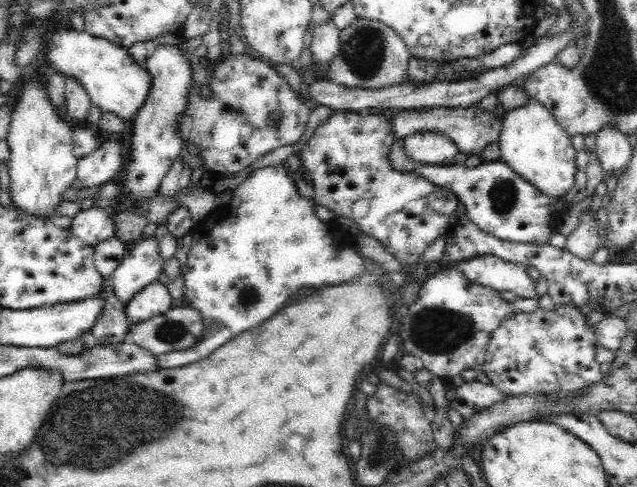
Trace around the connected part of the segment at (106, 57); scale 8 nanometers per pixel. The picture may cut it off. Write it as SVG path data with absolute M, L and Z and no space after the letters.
M75 28L59 30L51 36L47 50L47 60L51 68L61 72L61 75L77 79L94 106L101 108L102 112L113 112L123 121L134 118L153 86L151 74L144 64L137 62L127 49L105 38L89 36L87 31L75 32Z

